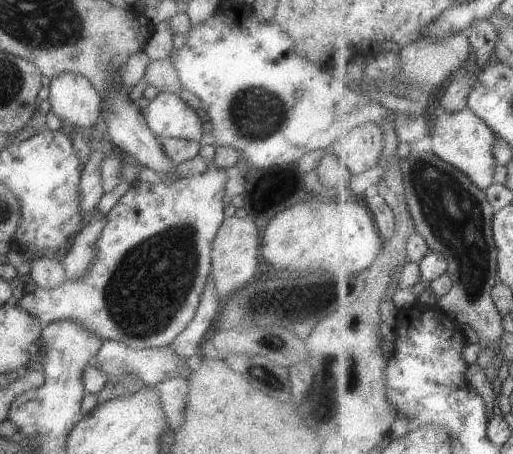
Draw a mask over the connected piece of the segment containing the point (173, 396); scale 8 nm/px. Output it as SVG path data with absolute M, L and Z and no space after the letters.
M174 375L171 381L160 381L154 386L154 389L158 391L158 397L164 405L164 413L170 423L169 431L172 433L178 431L178 427L182 427L182 419L184 419L188 383L184 381L184 377L180 379L180 375Z

